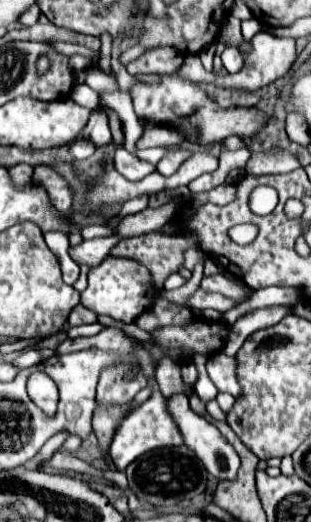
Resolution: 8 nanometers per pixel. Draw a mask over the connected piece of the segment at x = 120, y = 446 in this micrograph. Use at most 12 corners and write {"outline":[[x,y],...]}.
{"outline":[[138,345],[152,395],[116,427],[110,457],[118,471],[150,449],[182,445],[154,377],[156,361]]}

